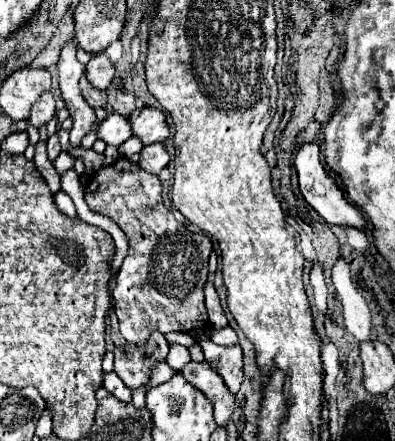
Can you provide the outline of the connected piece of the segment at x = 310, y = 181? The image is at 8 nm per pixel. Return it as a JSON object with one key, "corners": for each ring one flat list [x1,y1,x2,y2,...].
{"corners":[[304,143,296,155,296,171,298,171,298,181,300,181,300,193,306,199,306,203,328,223,334,225,342,225,342,227,356,227,356,229,364,229,366,221,362,217,362,213,346,201,344,193,338,189,334,177,330,177,320,161,320,147,316,143]]}

